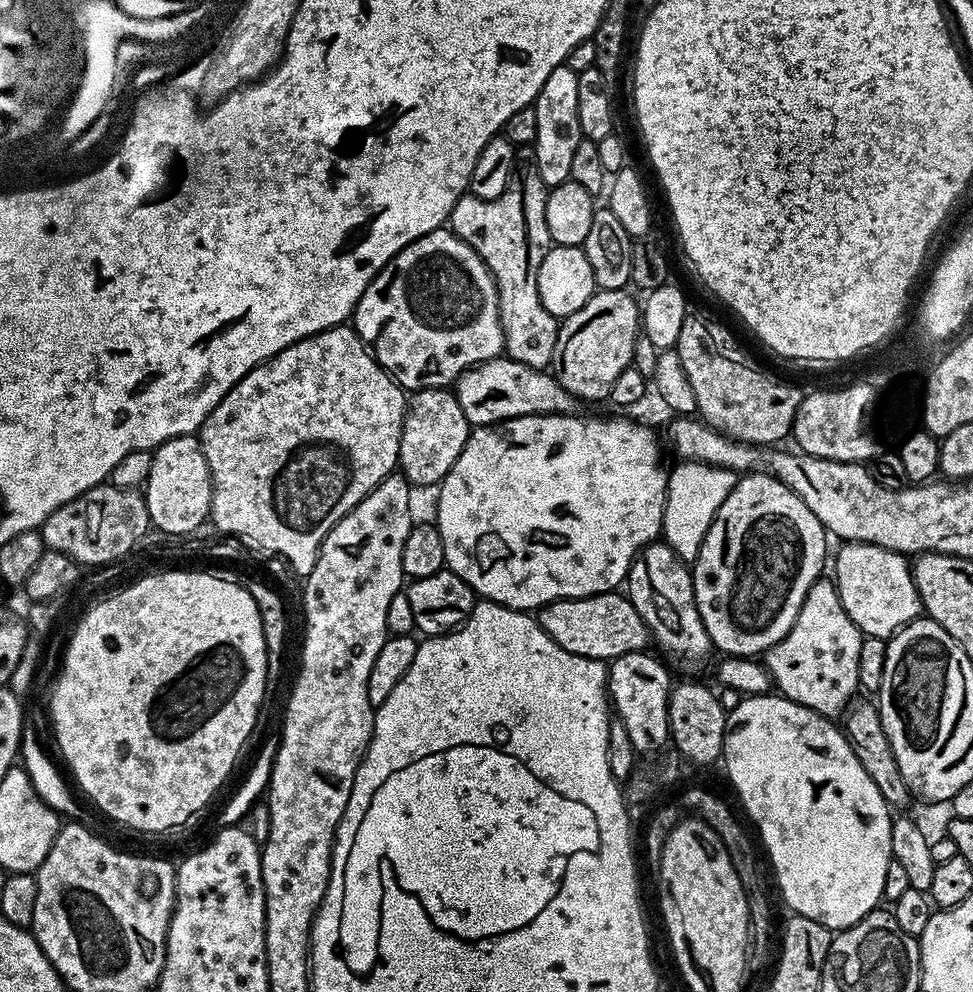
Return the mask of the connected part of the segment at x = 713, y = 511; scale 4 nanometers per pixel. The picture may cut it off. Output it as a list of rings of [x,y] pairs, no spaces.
[[[696,460],[680,462],[668,475],[668,501],[664,507],[663,543],[670,545],[685,562],[695,560],[722,502],[736,489],[737,473],[714,464],[699,464]]]

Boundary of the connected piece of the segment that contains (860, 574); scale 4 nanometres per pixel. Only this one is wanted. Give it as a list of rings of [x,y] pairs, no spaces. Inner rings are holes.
[[[844,542],[836,552],[836,561],[831,561],[830,572],[834,577],[834,583],[838,590],[838,598],[846,610],[846,614],[858,626],[864,636],[878,636],[891,638],[904,625],[921,615],[920,595],[914,586],[912,569],[909,561],[899,552],[892,552],[889,548],[883,548],[877,544],[857,544]]]

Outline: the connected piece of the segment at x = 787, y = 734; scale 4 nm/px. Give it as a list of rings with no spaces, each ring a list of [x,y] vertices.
[[[765,694],[741,699],[733,712],[727,713],[726,716],[722,764],[728,767],[728,780],[736,787],[736,792],[740,795],[740,800],[744,803],[749,818],[756,823],[756,828],[760,831],[761,838],[764,839],[764,848],[768,851],[769,858],[772,859],[773,870],[776,871],[776,884],[780,887],[785,902],[792,907],[791,911],[797,916],[810,918],[830,930],[843,930],[854,927],[862,917],[869,916],[874,911],[879,905],[876,903],[881,903],[886,882],[886,866],[893,860],[890,834],[894,816],[890,811],[888,801],[882,798],[878,786],[874,786],[874,778],[870,778],[870,774],[866,774],[862,762],[858,762],[858,758],[854,758],[854,750],[848,745],[848,739],[845,738],[843,731],[837,725],[835,728],[832,724],[835,723],[829,717],[820,716],[814,710],[796,704],[793,700],[787,700],[786,697],[779,694]]]

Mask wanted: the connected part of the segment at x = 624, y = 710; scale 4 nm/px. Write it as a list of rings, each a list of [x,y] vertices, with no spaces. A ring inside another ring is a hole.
[[[648,650],[627,652],[611,661],[606,668],[606,692],[610,697],[611,707],[615,715],[623,720],[626,734],[630,734],[630,742],[634,742],[636,751],[640,754],[659,753],[670,740],[668,672],[650,653]]]

